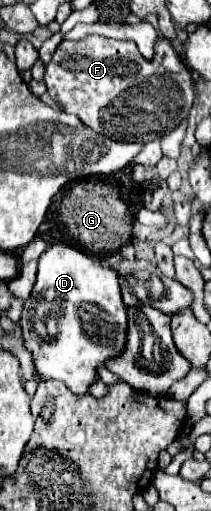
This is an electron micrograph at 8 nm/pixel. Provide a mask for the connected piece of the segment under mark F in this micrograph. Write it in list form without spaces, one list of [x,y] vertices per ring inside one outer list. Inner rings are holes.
[[[87,35],[81,41],[61,41],[45,69],[45,83],[51,99],[59,103],[65,113],[77,115],[99,135],[129,143],[149,143],[171,133],[183,119],[187,119],[195,101],[191,73],[163,37],[155,41],[153,59],[145,59],[133,41],[117,41],[101,35]]]

